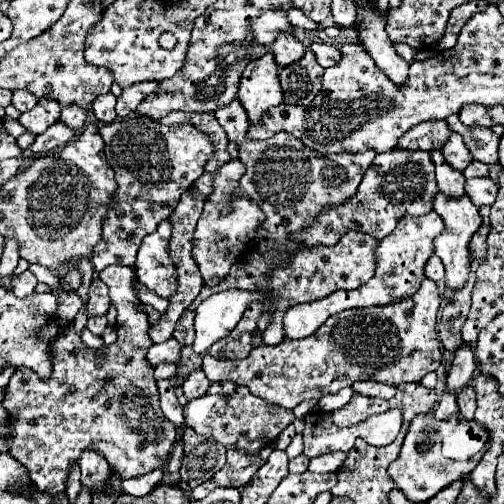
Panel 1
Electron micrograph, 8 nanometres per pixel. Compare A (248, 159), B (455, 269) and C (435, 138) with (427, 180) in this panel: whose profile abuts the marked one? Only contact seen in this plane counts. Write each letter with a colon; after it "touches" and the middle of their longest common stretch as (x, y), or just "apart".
A: touches (336, 204)
B: touches (434, 200)
C: touches (413, 150)

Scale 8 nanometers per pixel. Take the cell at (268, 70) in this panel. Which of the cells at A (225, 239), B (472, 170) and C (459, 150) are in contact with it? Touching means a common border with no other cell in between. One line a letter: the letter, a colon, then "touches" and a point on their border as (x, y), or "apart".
A: apart
B: apart
C: apart

